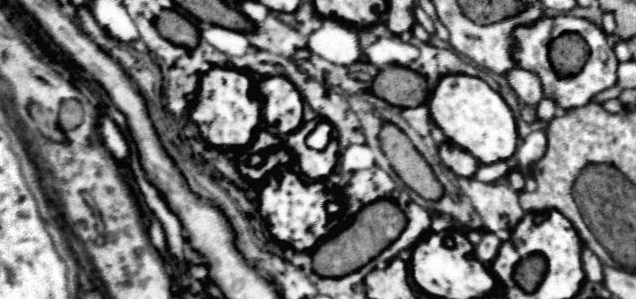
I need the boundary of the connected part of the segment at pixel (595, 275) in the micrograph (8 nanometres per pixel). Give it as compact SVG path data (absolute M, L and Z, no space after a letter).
M583 246L583 250L581 250L581 262L583 262L583 272L585 272L587 280L591 280L591 282L603 280L603 266L601 266L599 258L587 246Z

